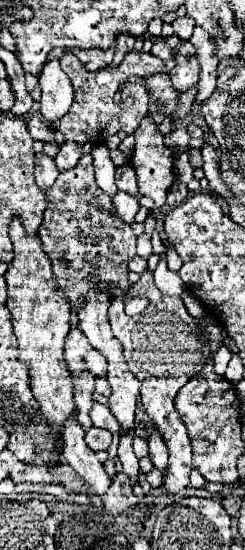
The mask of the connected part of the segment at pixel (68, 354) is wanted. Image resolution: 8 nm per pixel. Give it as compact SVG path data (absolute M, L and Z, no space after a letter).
M72 328L70 334L66 336L66 348L64 348L64 360L68 370L76 376L80 372L90 372L92 376L100 378L106 376L106 362L104 356L88 346L88 340L84 338L84 334L80 334L80 330Z

